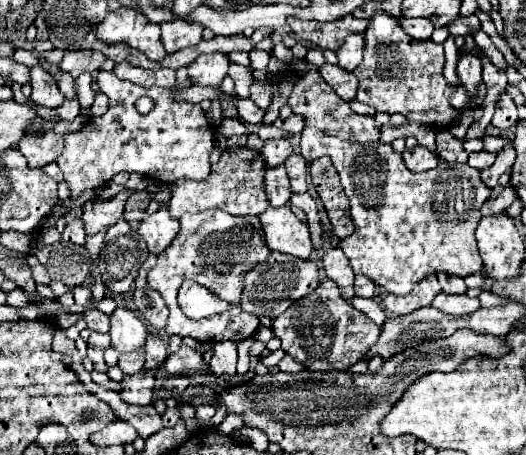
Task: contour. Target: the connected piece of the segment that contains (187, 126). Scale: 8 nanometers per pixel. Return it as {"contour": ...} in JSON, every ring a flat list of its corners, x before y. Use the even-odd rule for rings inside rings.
{"contour":[[106,70,98,72,96,82,110,98,106,114,88,120,78,132,64,134,64,150,56,158,72,200,86,190,96,190,110,182,118,172,136,172,164,184,172,184,178,178,204,180,210,174,208,156,214,150,214,130,200,104,176,102,170,98,172,90,142,88],[140,96,150,96,156,102,154,110,146,116,136,110]]}

